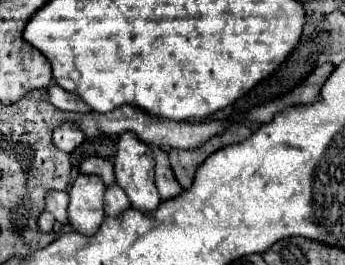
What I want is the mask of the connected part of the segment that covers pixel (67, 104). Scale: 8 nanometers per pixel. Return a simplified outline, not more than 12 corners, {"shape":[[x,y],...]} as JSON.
{"shape":[[50,85],[50,103],[62,111],[92,113],[76,93]]}

